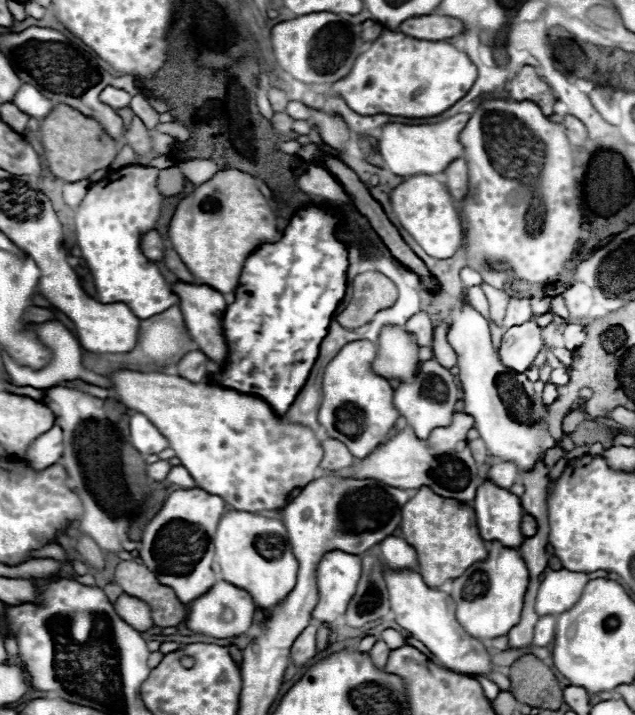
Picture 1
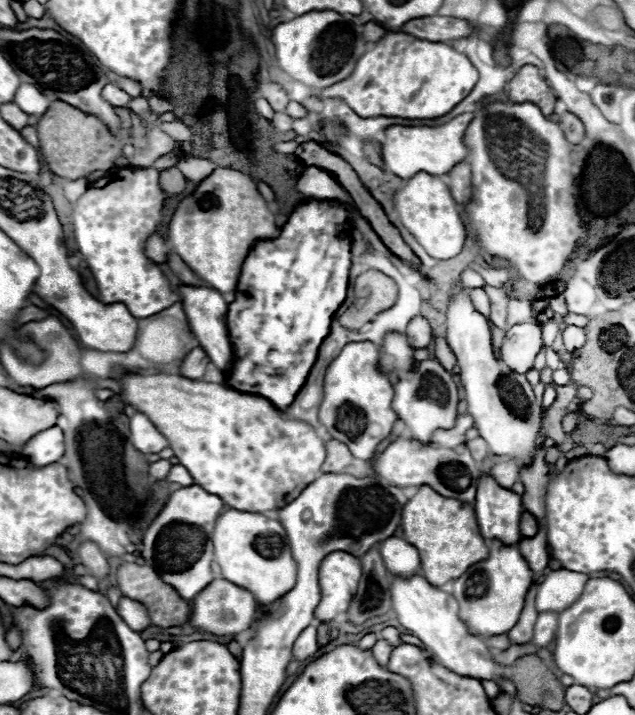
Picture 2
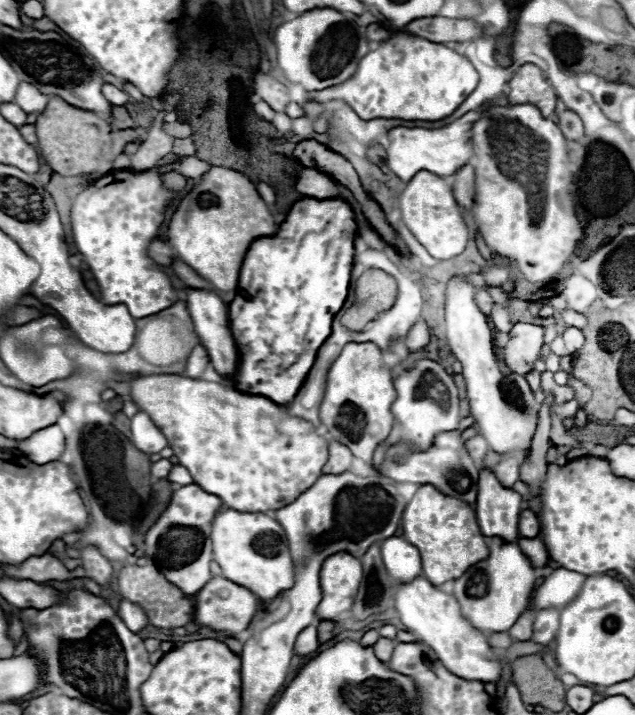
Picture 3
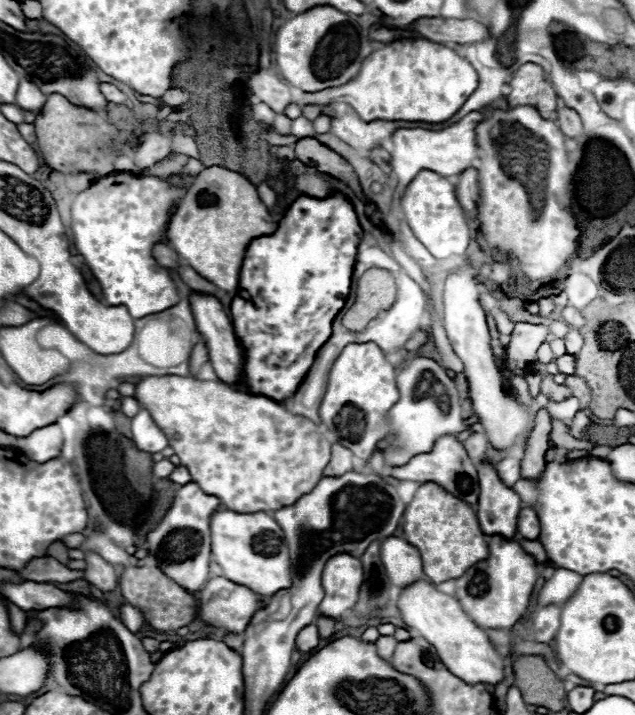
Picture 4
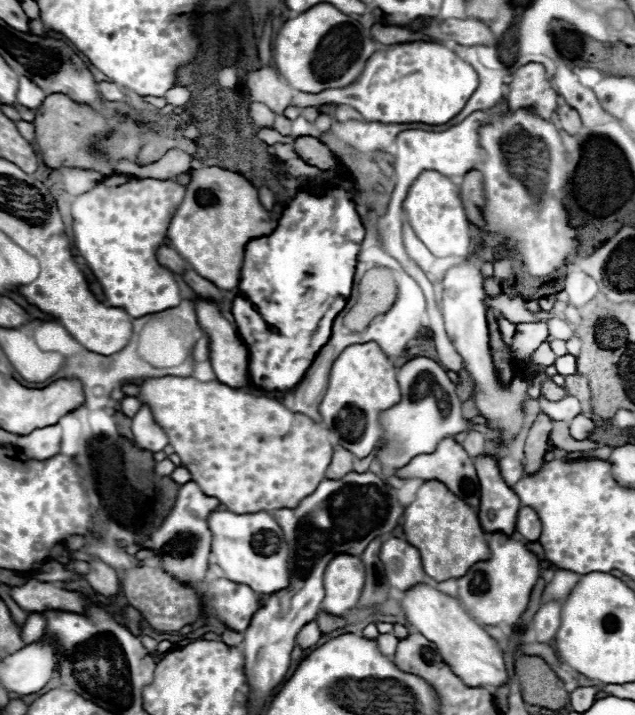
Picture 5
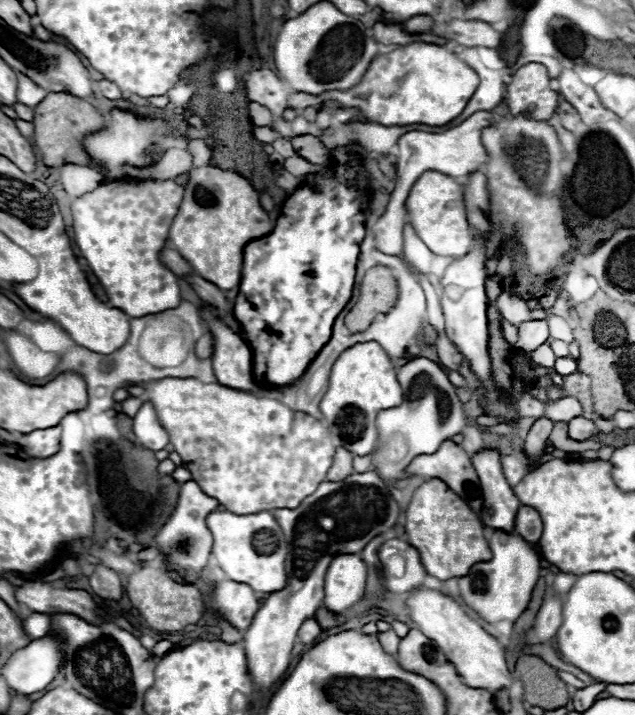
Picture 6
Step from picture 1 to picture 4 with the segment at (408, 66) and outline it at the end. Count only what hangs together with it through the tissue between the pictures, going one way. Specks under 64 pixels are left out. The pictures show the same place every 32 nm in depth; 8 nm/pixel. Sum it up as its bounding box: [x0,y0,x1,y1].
[300,38,478,122]

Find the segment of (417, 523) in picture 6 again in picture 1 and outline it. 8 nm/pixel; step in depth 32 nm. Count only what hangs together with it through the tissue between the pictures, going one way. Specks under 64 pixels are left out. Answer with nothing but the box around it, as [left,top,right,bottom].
[402,488,488,588]

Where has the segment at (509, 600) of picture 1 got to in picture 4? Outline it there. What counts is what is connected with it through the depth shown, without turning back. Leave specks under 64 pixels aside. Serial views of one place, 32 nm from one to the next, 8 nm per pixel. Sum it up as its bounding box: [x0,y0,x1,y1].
[456,536,538,628]

